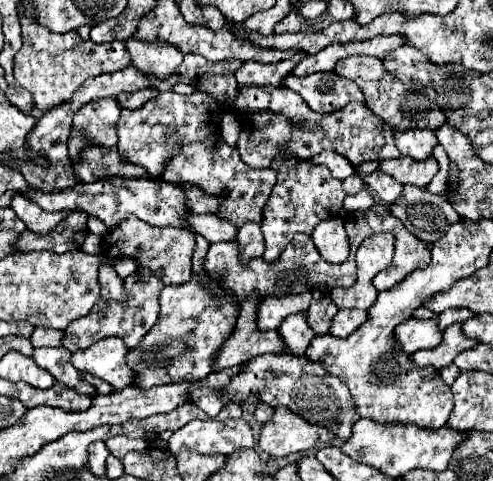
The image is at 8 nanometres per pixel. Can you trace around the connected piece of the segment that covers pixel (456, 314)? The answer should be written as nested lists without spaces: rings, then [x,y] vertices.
[[[447,309],[447,311],[443,311],[443,313],[437,317],[437,321],[439,321],[439,327],[441,327],[441,329],[447,329],[451,323],[467,321],[467,319],[471,319],[471,317],[475,317],[475,313],[473,313],[471,309]]]

